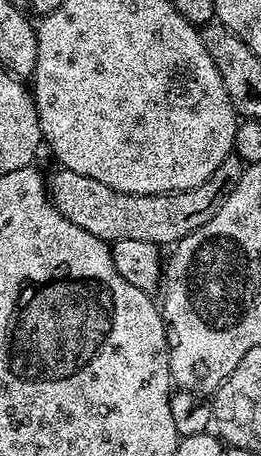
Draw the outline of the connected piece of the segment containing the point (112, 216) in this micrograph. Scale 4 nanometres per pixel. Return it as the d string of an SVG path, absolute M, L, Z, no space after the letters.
M234 154L224 159L211 178L195 191L169 192L167 195L123 194L95 178L84 177L66 168L56 169L57 172L48 177L47 187L50 199L65 218L101 240L113 243L138 239L158 246L172 246L211 218L226 194L238 184L244 169L243 161Z

